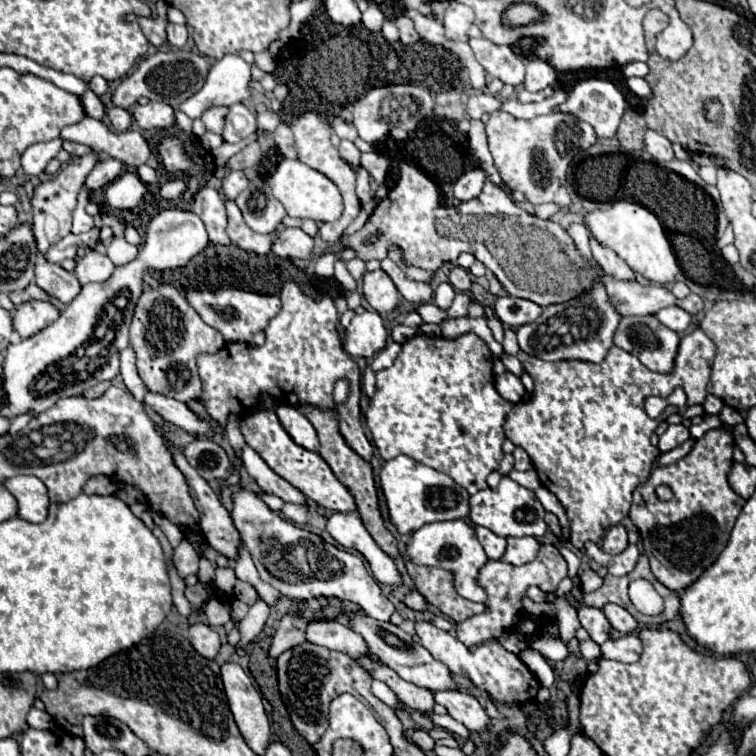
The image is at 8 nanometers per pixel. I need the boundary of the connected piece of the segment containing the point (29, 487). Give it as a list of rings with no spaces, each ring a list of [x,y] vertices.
[[[14,476],[4,482],[4,486],[18,500],[18,516],[28,522],[44,522],[48,516],[48,490],[44,482],[36,476]]]

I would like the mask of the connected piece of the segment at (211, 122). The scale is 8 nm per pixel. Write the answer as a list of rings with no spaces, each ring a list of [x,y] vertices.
[[[216,106],[216,108],[208,108],[204,114],[202,114],[202,122],[206,126],[208,132],[216,132],[216,134],[222,134],[224,130],[224,118],[228,114],[228,108],[224,106]]]

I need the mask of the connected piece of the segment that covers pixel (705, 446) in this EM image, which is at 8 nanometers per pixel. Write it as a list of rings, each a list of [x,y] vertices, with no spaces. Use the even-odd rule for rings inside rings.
[[[730,428],[708,430],[696,440],[688,456],[666,468],[656,466],[650,478],[638,488],[642,500],[638,500],[636,506],[632,502],[630,518],[640,530],[644,554],[650,560],[652,574],[670,590],[684,590],[718,558],[746,502],[728,484],[728,472],[734,462],[732,448],[734,438]],[[658,484],[668,484],[674,498],[660,502],[654,492]]]

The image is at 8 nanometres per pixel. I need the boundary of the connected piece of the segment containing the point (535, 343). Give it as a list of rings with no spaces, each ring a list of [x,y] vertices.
[[[594,282],[584,294],[544,308],[540,318],[530,324],[524,324],[516,330],[518,344],[524,352],[538,356],[548,362],[556,360],[584,360],[584,362],[602,362],[608,350],[614,346],[614,334],[618,330],[622,314],[616,310],[608,298],[604,284]]]

